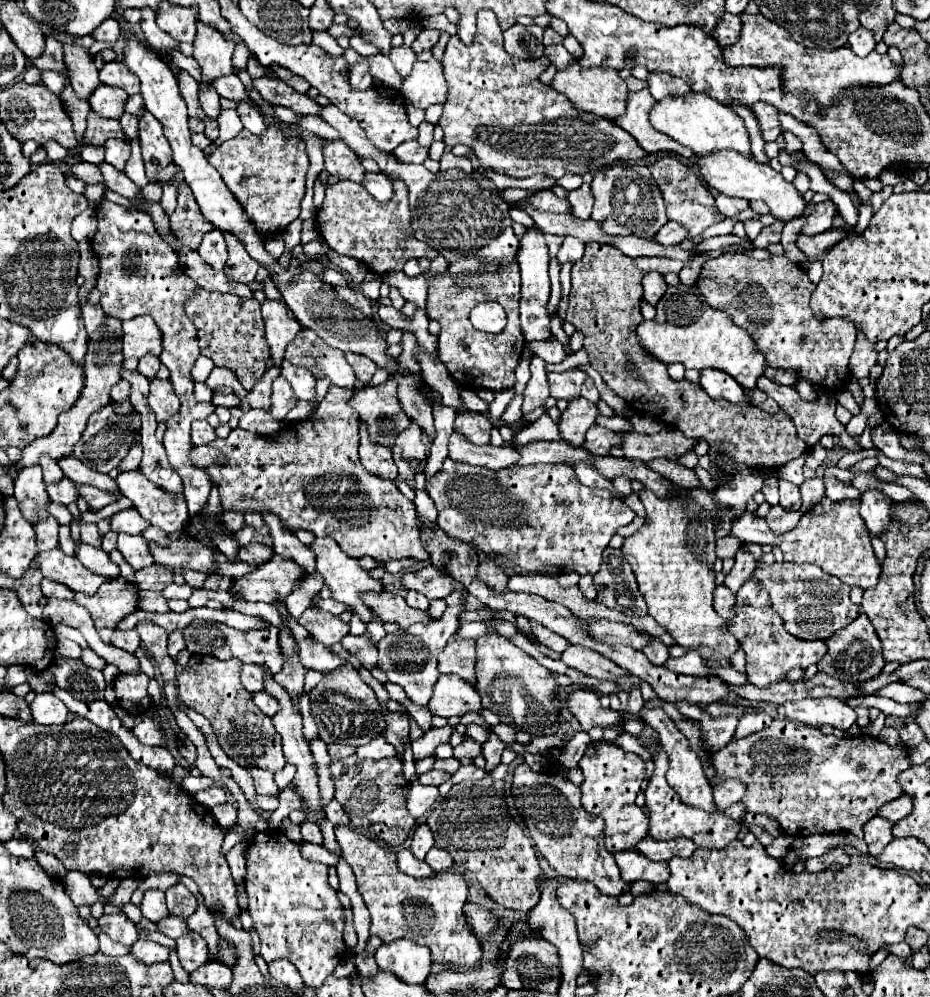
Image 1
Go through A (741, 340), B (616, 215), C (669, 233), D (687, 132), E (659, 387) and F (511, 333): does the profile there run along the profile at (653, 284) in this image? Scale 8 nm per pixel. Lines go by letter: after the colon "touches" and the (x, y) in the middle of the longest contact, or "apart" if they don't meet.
A: touches (661, 296)
B: apart
C: apart
D: apart
E: touches (642, 279)
F: apart

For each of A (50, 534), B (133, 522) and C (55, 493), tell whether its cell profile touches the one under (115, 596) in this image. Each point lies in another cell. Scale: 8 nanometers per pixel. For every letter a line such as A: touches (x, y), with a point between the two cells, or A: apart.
A: apart
B: apart
C: apart

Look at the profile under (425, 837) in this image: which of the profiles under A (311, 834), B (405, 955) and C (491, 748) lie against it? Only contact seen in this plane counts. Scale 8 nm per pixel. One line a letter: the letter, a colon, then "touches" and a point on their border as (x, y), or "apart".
A: apart
B: apart
C: apart

